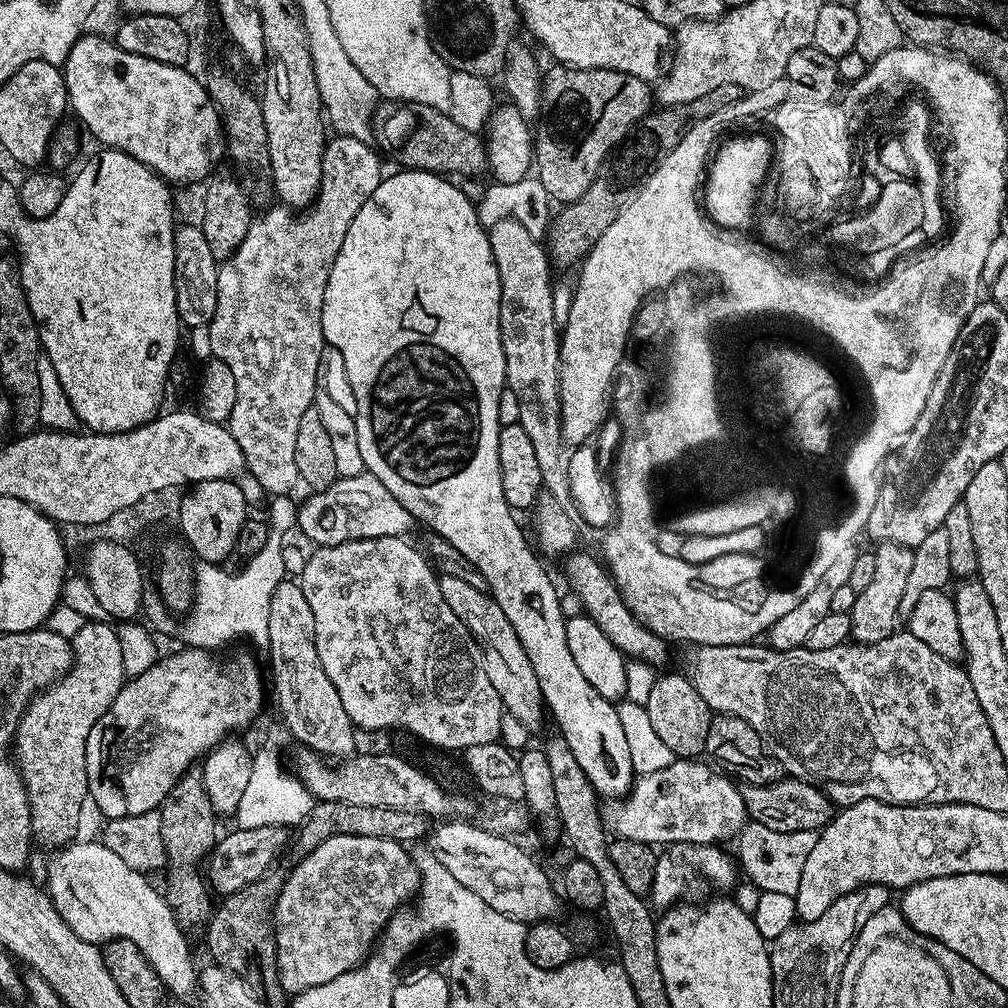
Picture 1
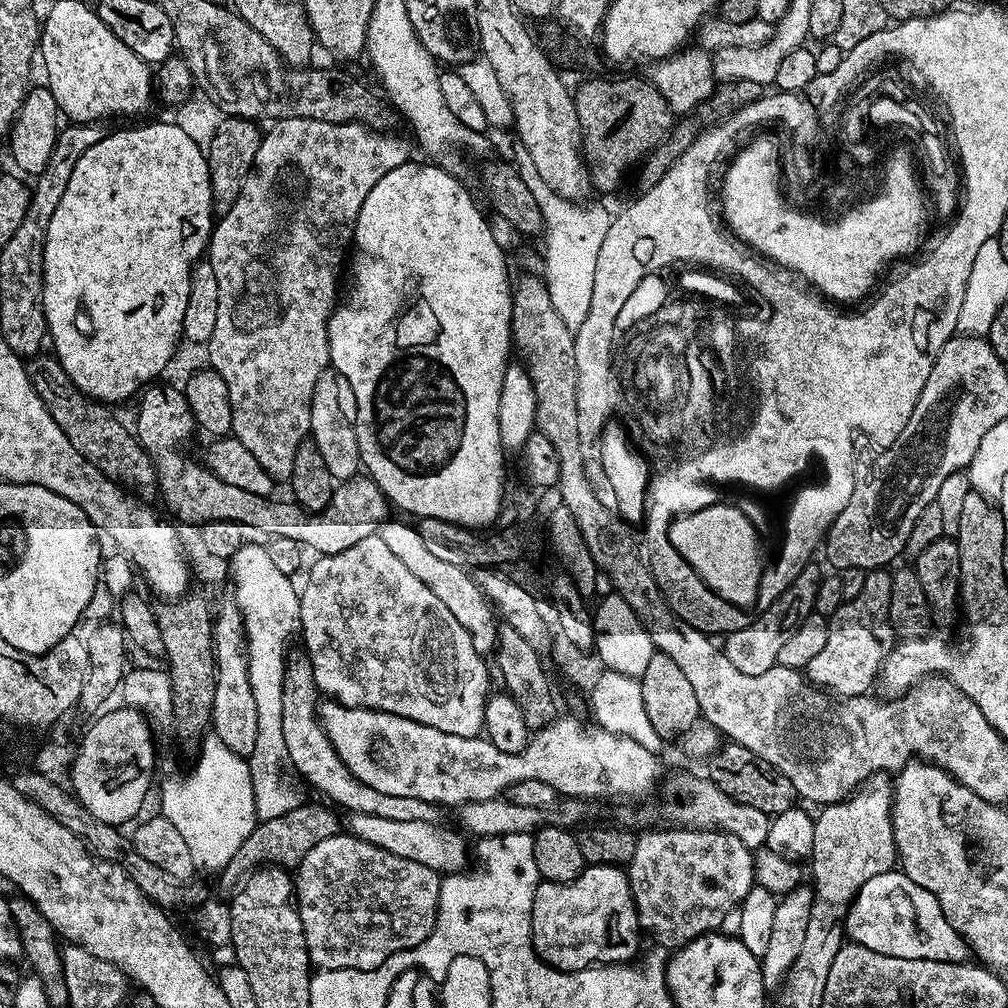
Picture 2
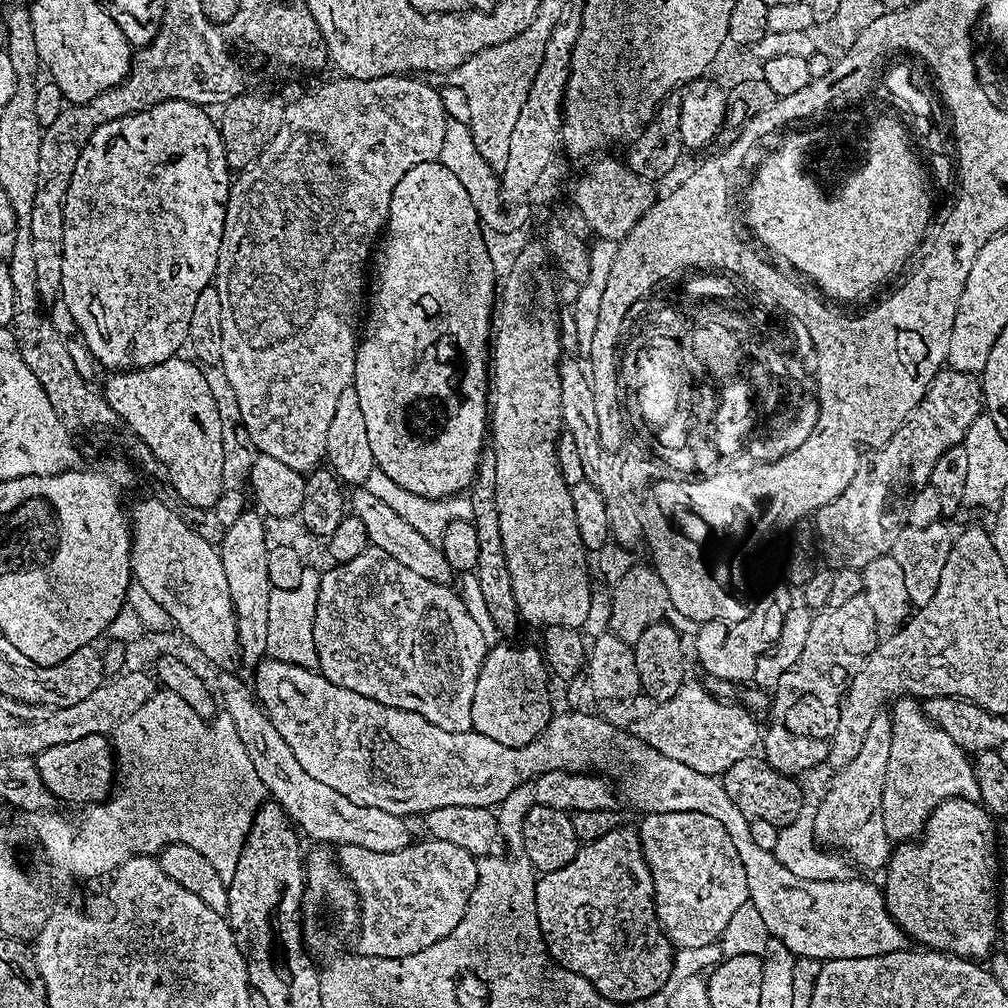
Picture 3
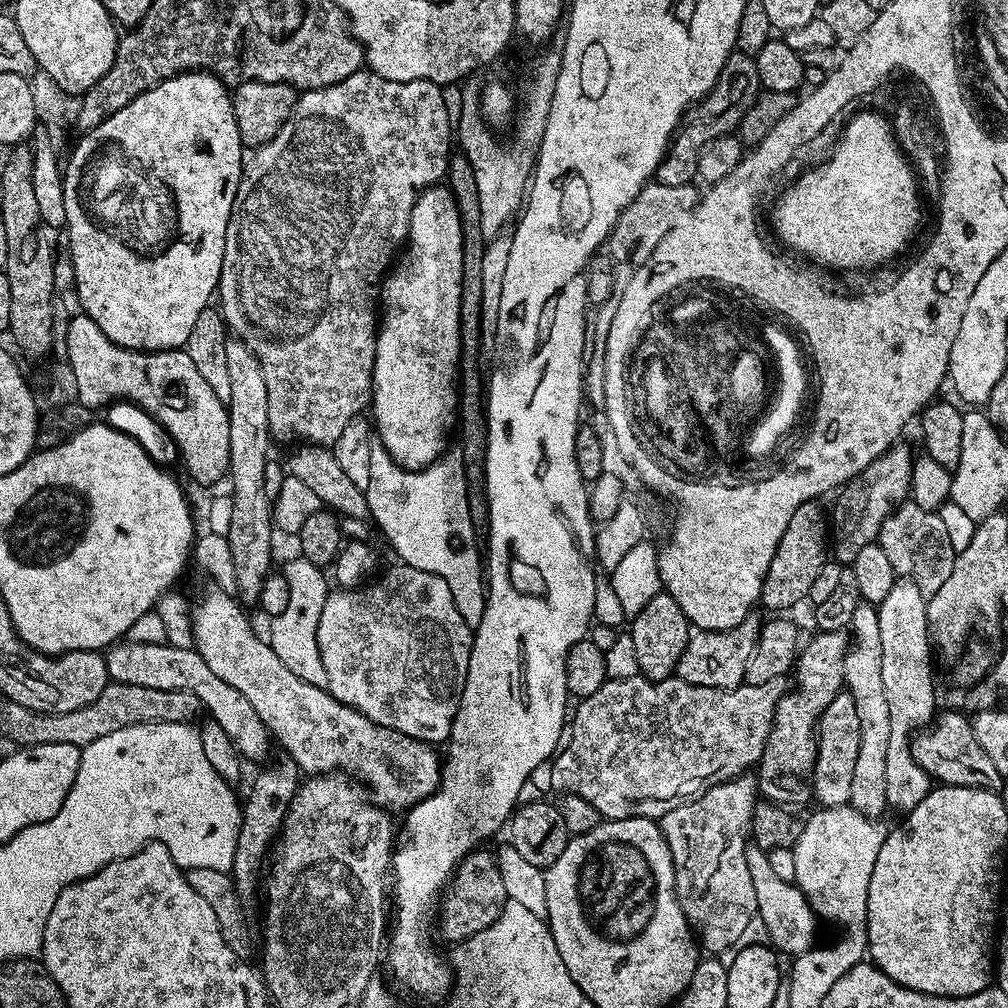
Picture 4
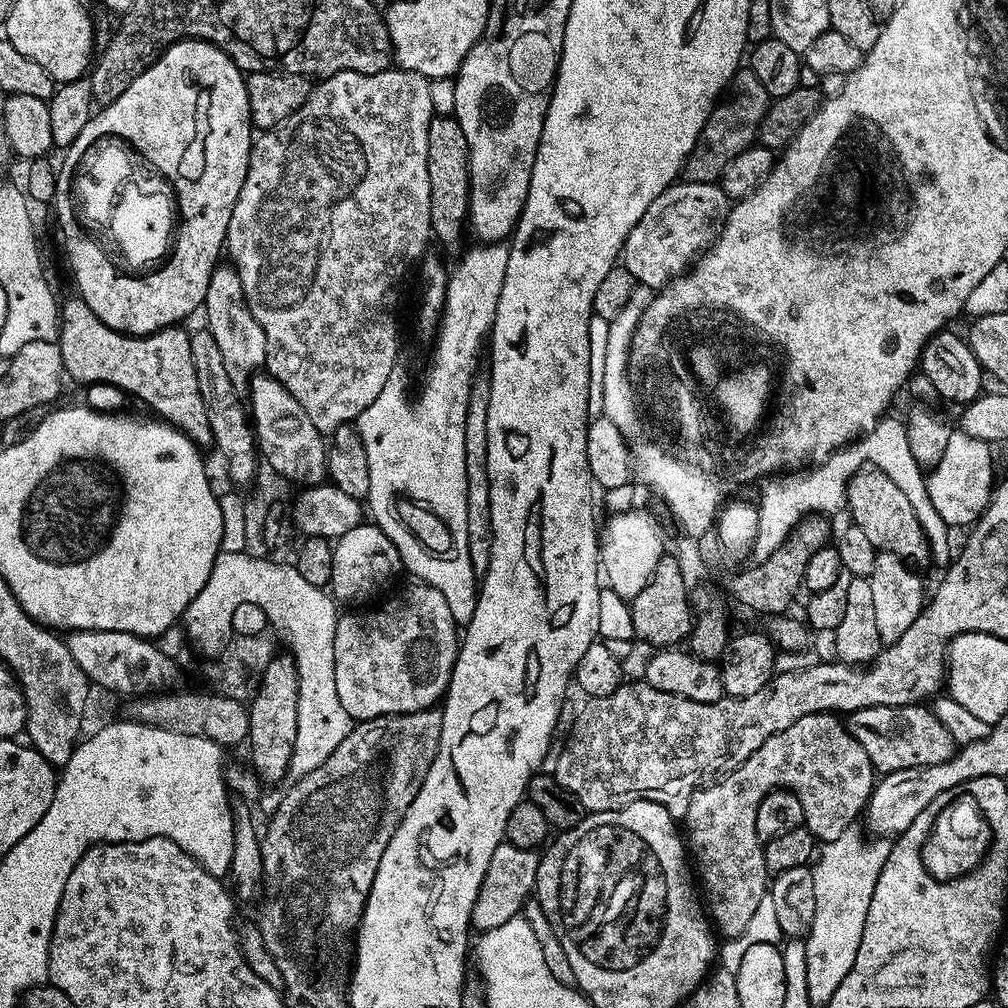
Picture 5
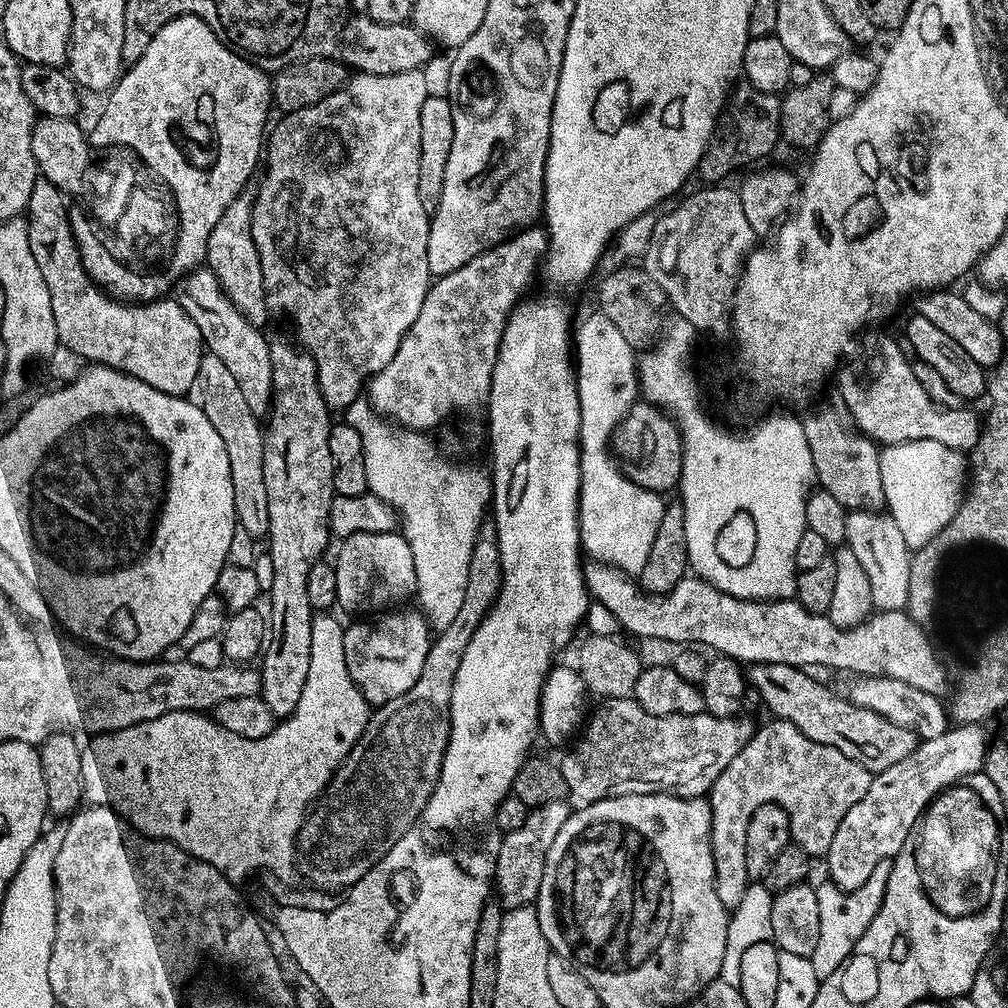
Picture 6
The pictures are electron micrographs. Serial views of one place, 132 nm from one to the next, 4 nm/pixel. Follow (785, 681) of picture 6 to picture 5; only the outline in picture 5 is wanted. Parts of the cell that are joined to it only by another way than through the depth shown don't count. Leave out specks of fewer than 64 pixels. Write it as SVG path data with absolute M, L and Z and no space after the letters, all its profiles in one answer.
M920 702L863 708L847 717L846 727L858 746L866 750L873 769L880 774L946 763L958 748L950 730L946 730L946 726L938 722L931 707Z

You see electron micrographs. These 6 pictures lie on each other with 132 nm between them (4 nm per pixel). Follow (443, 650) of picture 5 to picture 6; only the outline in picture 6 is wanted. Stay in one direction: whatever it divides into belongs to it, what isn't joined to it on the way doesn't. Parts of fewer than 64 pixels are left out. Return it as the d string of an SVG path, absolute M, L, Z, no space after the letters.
M400 610L389 611L389 616L380 614L375 618L357 619L357 624L349 623L344 629L346 670L350 670L350 678L372 706L385 704L406 694L406 690L418 682L418 674L422 674L426 654L434 639L423 612L396 611Z

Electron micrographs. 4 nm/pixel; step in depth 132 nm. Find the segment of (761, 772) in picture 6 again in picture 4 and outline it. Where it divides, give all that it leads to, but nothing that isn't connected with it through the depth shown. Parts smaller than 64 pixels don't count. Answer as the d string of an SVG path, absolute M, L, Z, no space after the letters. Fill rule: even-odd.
M841 690L820 715L816 742L816 765L812 771L812 794L817 805L826 808L845 807L852 799L850 782L854 782L854 762L858 759L860 723L858 710L854 710L854 698L847 690ZM741 774L707 788L699 796L677 804L659 817L658 823L674 862L676 900L705 953L719 954L734 945L750 920L758 915L756 897L752 894L752 882L744 861L752 810L757 803L757 777Z

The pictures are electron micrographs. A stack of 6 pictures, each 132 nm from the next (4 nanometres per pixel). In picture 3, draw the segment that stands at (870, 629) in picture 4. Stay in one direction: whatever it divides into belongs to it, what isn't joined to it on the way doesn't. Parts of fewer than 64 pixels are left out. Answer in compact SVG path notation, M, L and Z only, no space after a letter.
M891 715L876 716L874 722L870 722L870 734L866 734L866 742L862 742L858 758L835 773L824 801L814 808L817 841L829 849L847 854L864 868L883 869L894 847L894 841L886 834L886 822L882 816L882 794L886 786L886 766L890 762L891 737Z

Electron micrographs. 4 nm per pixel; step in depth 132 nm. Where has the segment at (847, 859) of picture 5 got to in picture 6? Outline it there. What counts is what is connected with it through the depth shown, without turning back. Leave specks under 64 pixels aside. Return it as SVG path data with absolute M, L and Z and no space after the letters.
M884 860L874 867L873 874L866 879L865 884L860 889L854 889L852 892L846 892L837 888L831 882L825 882L816 888L818 898L819 913L819 937L818 944L814 947L811 959L817 978L822 981L838 966L842 966L848 961L849 954L854 950L858 938L866 934L866 926L874 922L874 914L882 906L882 898L886 894L886 882L890 878L892 869L892 860Z

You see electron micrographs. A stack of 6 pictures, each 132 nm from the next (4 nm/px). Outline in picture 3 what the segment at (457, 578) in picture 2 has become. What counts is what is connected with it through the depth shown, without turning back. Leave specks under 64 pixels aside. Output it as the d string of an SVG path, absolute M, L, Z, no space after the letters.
M362 486L357 487L353 492L356 493L352 498L350 496L350 508L351 511L352 508L356 511L355 519L360 526L365 528L367 543L371 547L386 550L388 556L402 562L402 566L414 570L414 574L422 574L422 578L433 580L439 584L448 584L451 581L450 578L453 578L454 571L441 549L429 537L421 535L416 528L411 528L397 512L390 510L390 506L386 506L386 502L374 498Z

